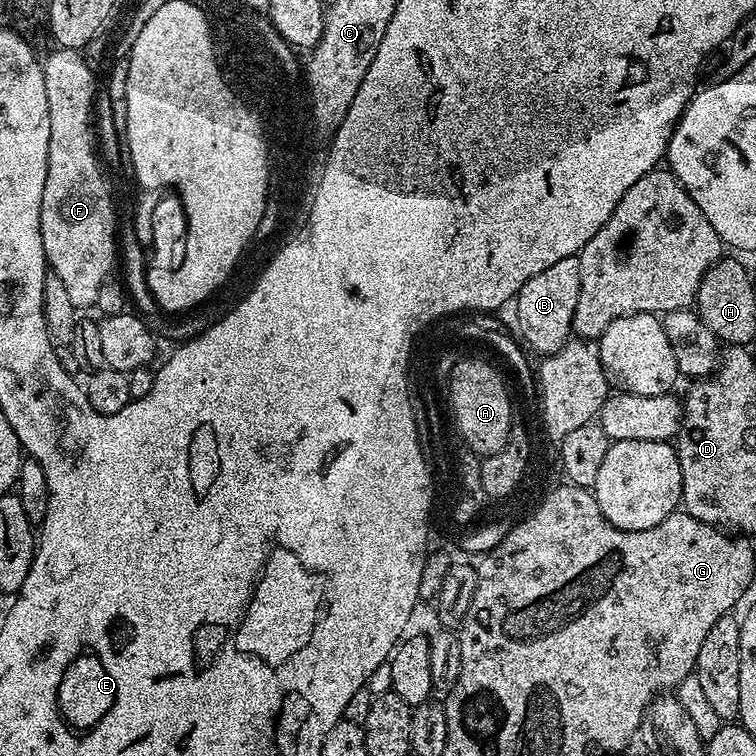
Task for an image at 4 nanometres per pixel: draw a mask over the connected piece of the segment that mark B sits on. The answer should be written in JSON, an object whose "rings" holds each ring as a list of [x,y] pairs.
{"rings":[[[576,256],[562,258],[562,262],[554,262],[554,266],[546,266],[542,274],[534,274],[526,286],[516,295],[514,307],[520,315],[520,328],[528,339],[528,344],[544,358],[556,353],[573,335],[572,323],[574,310],[578,306],[580,293],[580,262]]]}

